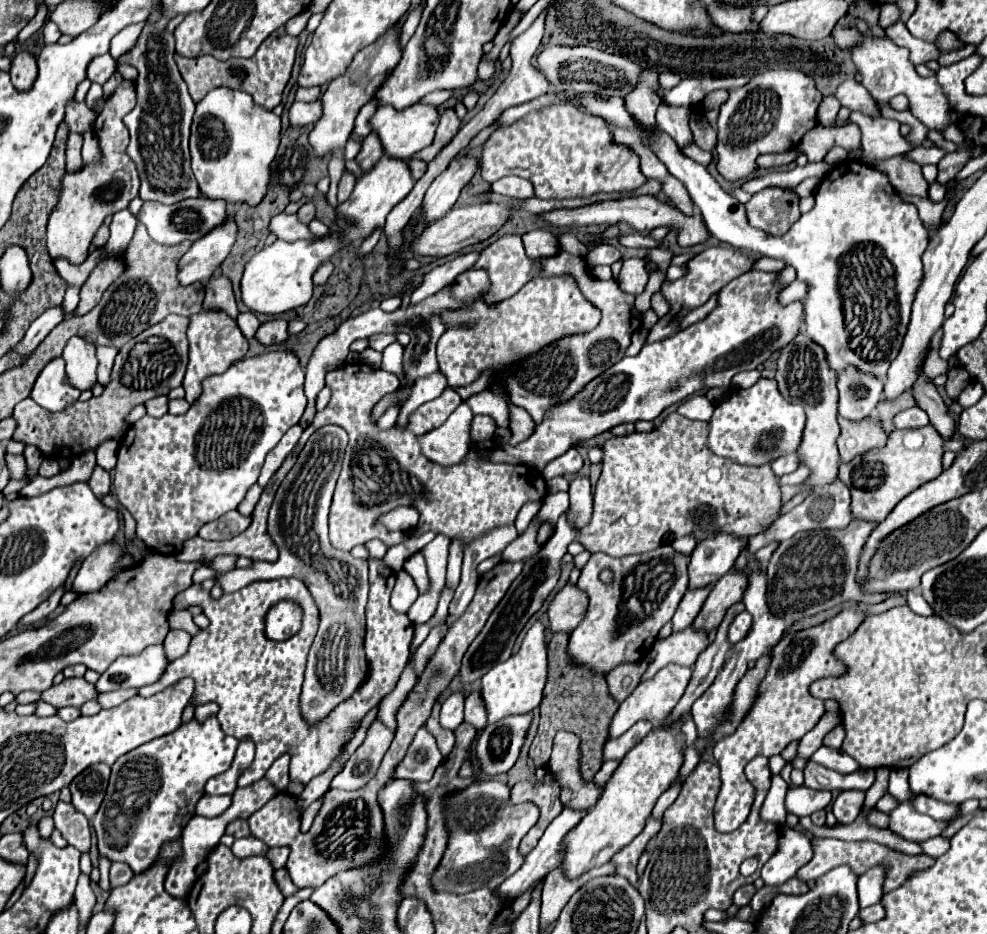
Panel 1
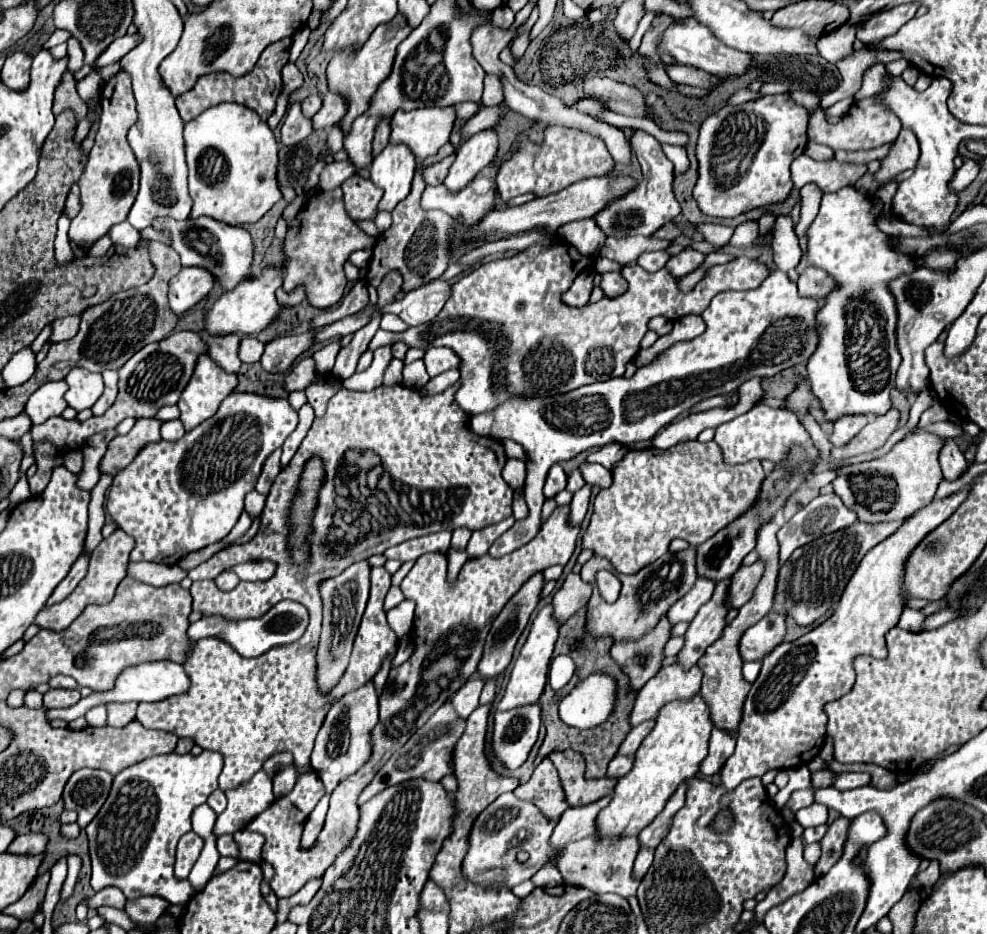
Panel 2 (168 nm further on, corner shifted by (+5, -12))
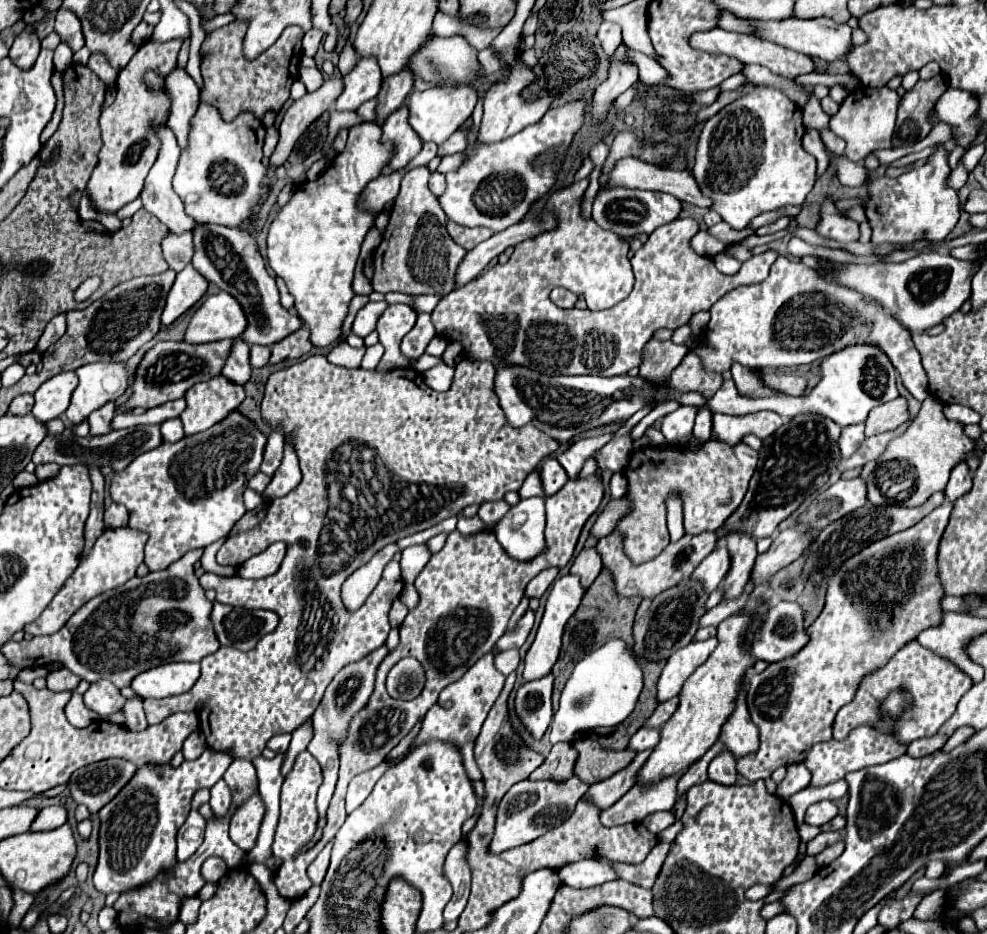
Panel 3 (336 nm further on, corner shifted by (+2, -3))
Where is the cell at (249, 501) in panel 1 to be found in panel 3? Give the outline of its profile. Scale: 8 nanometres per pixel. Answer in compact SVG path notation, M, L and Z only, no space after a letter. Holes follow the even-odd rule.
M258 471L258 473L248 481L248 487L254 489L254 491L258 491L258 493L262 493L268 483L270 483L270 477L268 477L268 475L262 475L262 471Z

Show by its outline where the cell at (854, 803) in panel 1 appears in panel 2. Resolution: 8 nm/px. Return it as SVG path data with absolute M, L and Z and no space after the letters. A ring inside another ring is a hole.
M843 816L835 818L833 824L829 824L827 834L821 840L821 850L823 850L821 860L813 866L815 876L823 876L825 872L829 872L829 868L833 864L837 864L839 858L843 856L843 846L845 846L847 834L849 834L849 824L851 824L851 820L843 818Z

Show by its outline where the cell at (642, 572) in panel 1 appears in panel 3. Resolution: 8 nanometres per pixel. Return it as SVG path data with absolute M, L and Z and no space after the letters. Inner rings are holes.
M612 531L610 535L602 537L596 547L598 547L598 553L602 555L604 567L610 567L610 571L614 573L616 591L620 595L626 595L626 597L640 595L640 597L646 599L646 597L654 597L654 595L662 593L664 589L674 587L680 581L688 579L692 575L692 571L700 565L700 561L714 551L716 543L718 543L718 533L714 533L714 531L704 531L704 533L698 533L698 535L684 535L680 541L664 547L658 557L654 557L646 563L640 563L640 565L634 565L628 559L628 555L624 553L624 537L618 531Z

